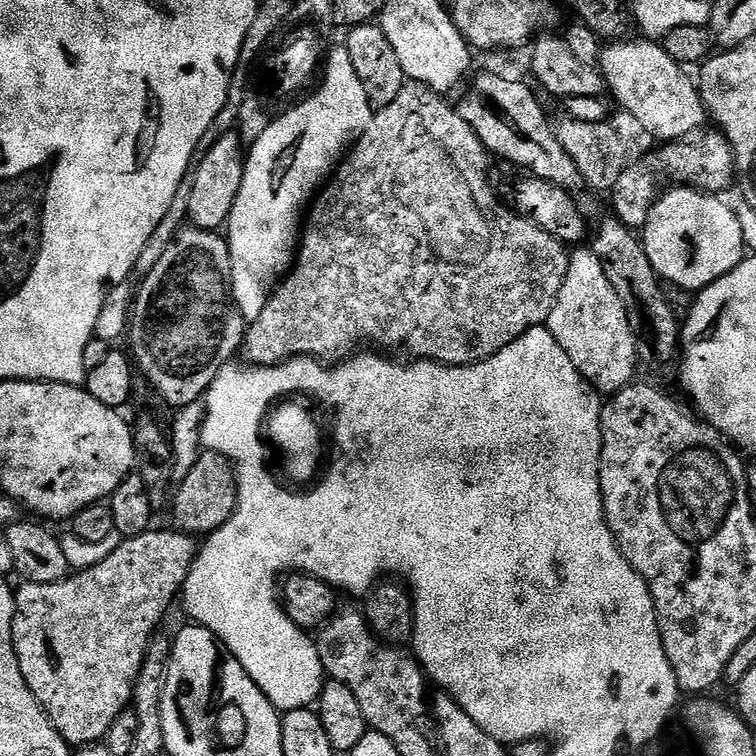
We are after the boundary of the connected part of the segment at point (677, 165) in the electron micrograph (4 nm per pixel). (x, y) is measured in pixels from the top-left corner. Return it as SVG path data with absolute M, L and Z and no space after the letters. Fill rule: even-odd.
M705 131L695 138L665 143L661 152L652 152L637 164L636 161L629 163L622 178L618 178L610 190L615 219L629 230L643 229L650 210L669 185L687 186L709 194L724 194L720 192L726 191L737 179L736 159L723 132L711 131Z

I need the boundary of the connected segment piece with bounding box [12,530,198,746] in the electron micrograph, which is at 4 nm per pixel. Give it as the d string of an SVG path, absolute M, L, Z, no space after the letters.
M149 530L121 539L110 558L53 584L21 583L15 589L16 617L12 623L12 645L22 670L44 713L70 746L101 743L118 714L129 711L132 695L152 637L172 603L177 603L198 551L197 537L186 532Z

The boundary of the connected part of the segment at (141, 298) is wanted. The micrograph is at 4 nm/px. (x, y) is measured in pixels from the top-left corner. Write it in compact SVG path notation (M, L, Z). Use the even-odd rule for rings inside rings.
M186 226L176 235L176 240L158 258L158 266L144 277L144 285L134 296L130 321L131 355L144 371L152 388L172 407L179 410L197 403L207 393L222 366L233 363L235 352L241 351L246 340L246 316L238 310L232 293L232 259L227 239L220 232L207 232Z

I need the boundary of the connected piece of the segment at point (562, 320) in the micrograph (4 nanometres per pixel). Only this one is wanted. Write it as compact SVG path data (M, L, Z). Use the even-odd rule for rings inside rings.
M576 250L571 253L566 281L559 291L555 309L548 315L546 327L554 335L555 341L562 346L562 350L566 351L570 362L574 363L574 368L602 396L620 392L625 385L635 379L638 358L640 359L639 340L636 339L636 334L630 326L625 306L606 278L604 263L591 250Z

